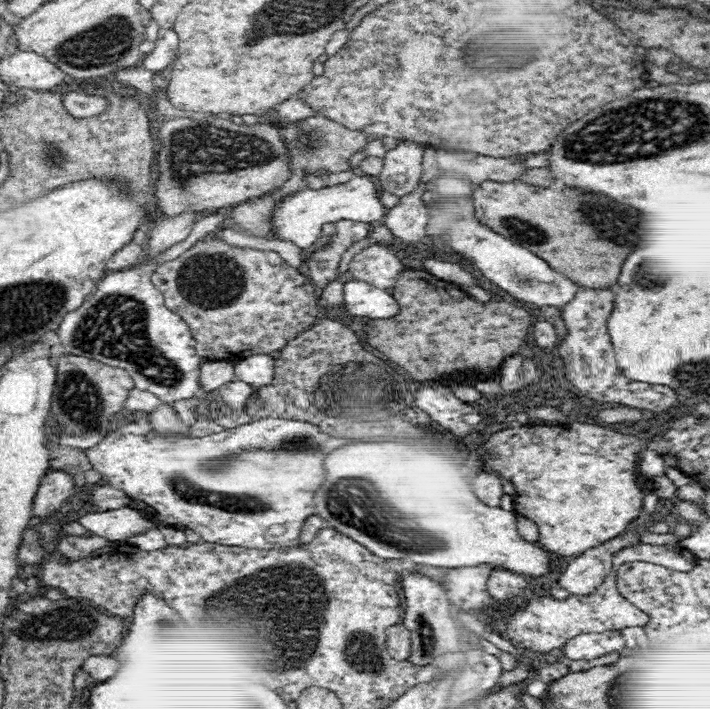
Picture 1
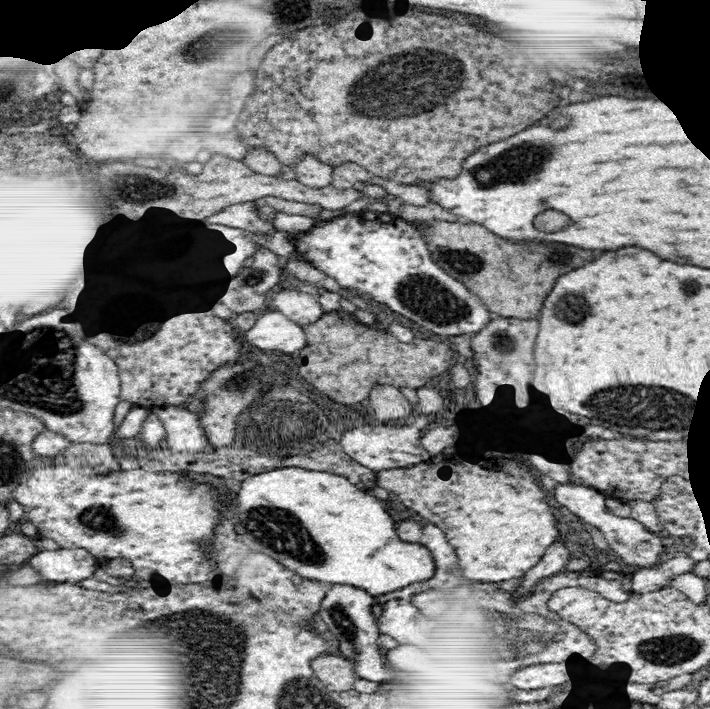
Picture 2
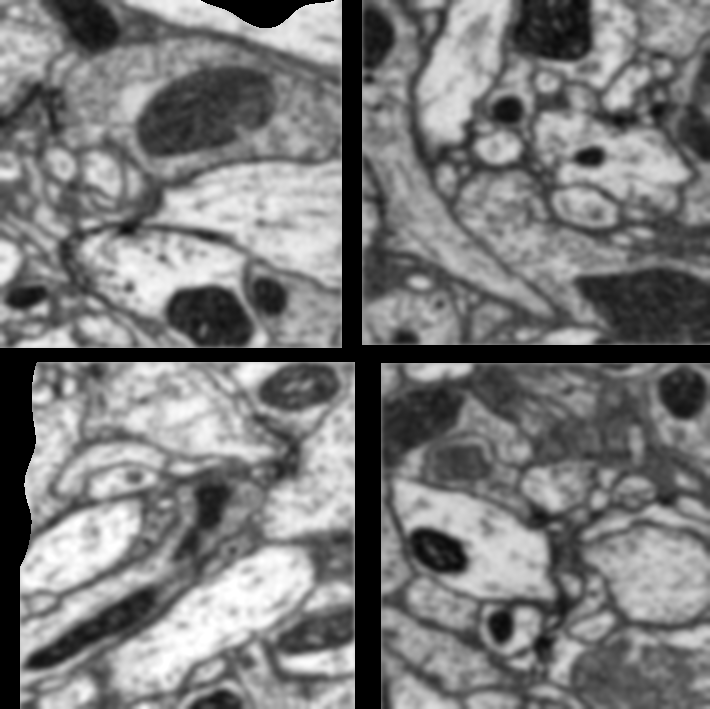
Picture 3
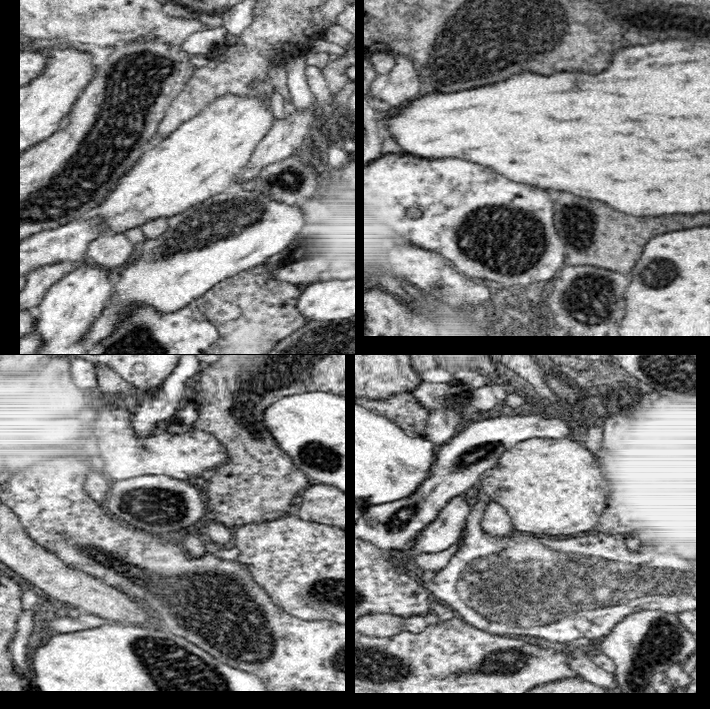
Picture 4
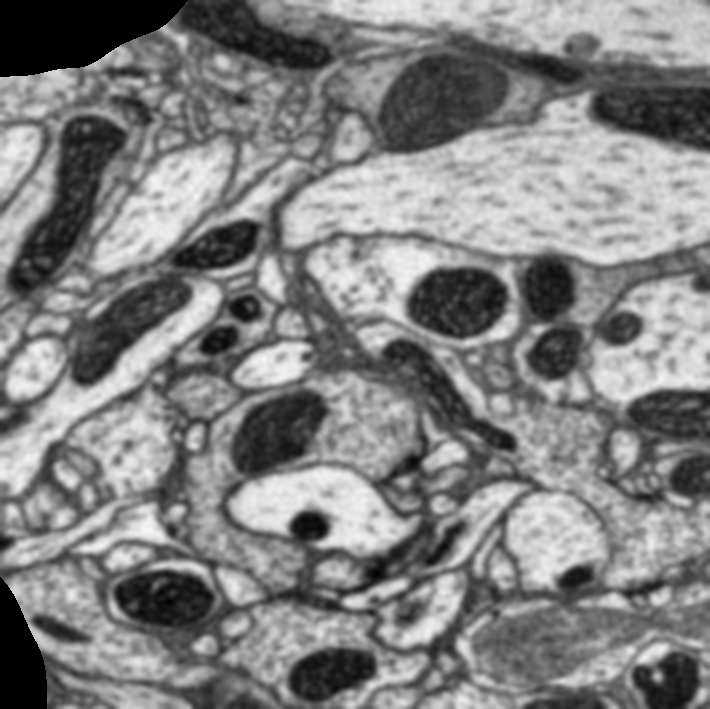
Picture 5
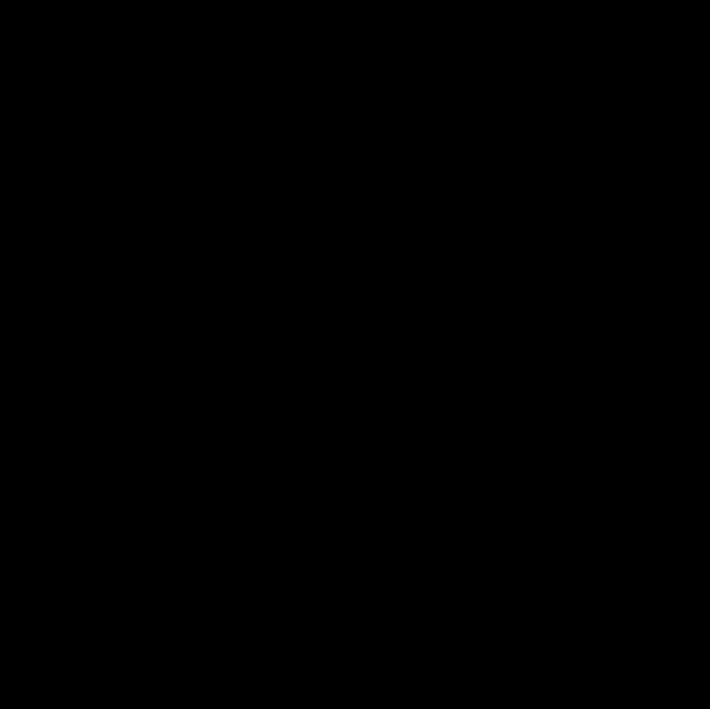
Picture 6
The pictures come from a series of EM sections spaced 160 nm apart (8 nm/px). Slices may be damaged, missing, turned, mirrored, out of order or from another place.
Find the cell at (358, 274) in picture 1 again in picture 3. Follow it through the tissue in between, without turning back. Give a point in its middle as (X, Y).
(97, 327)

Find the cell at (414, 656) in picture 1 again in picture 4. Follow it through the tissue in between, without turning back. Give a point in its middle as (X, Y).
(459, 465)

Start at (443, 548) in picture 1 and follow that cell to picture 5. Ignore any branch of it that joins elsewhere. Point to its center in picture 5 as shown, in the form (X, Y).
(326, 507)

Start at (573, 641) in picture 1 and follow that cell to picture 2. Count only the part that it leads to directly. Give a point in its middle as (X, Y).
(538, 676)

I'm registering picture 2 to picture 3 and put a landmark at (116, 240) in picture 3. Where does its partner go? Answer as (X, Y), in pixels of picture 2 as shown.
(320, 221)

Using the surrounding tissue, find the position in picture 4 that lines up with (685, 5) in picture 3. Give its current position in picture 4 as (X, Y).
(266, 313)

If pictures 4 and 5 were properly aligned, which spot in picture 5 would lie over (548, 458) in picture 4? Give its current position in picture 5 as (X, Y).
(552, 512)

